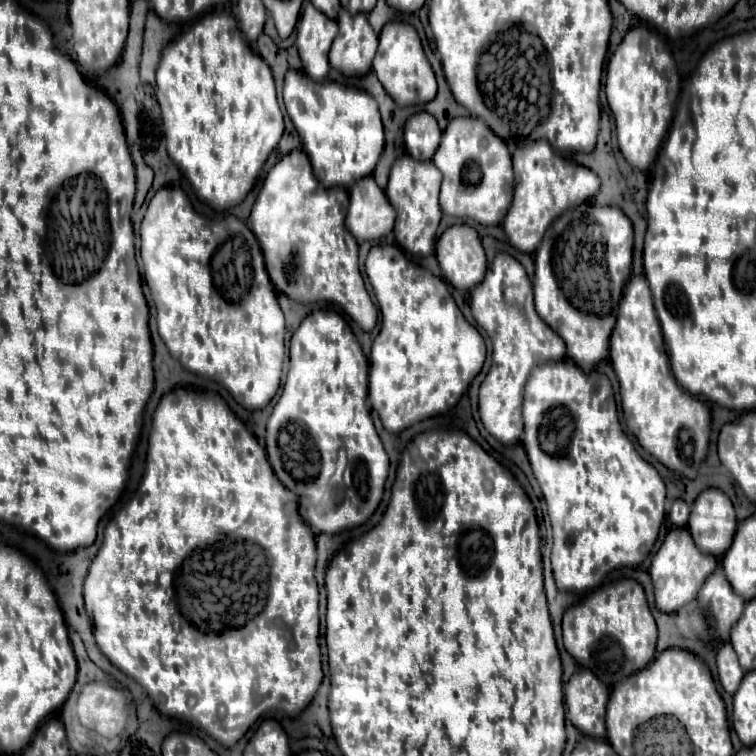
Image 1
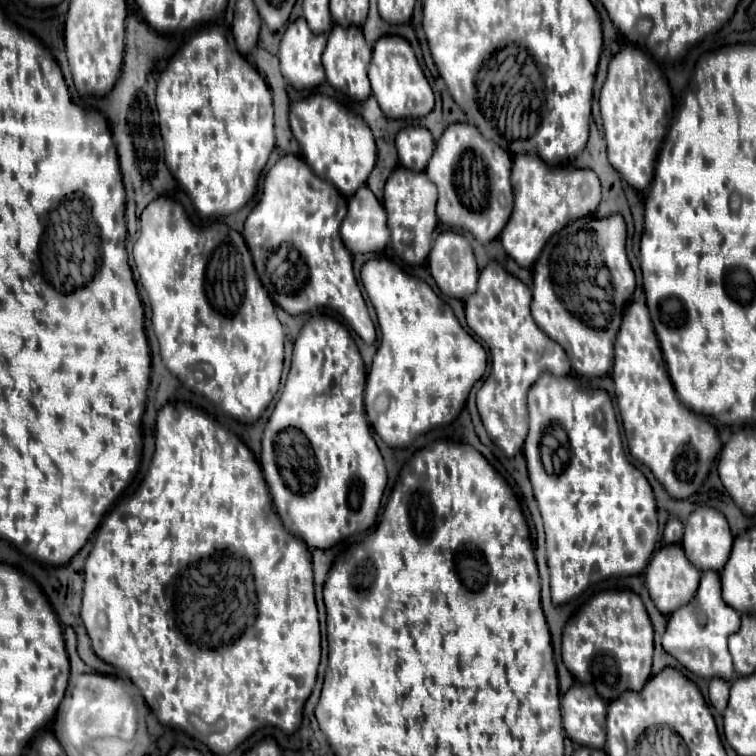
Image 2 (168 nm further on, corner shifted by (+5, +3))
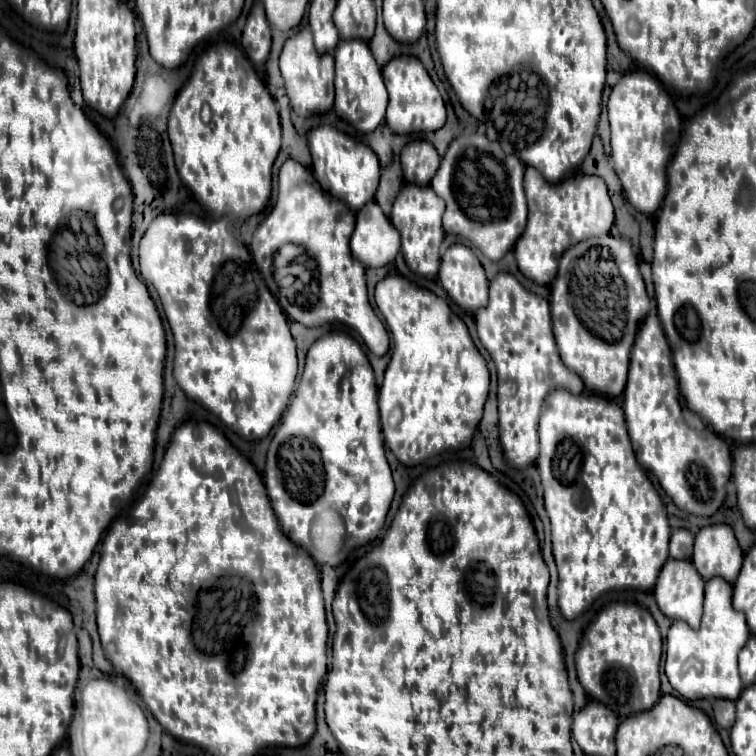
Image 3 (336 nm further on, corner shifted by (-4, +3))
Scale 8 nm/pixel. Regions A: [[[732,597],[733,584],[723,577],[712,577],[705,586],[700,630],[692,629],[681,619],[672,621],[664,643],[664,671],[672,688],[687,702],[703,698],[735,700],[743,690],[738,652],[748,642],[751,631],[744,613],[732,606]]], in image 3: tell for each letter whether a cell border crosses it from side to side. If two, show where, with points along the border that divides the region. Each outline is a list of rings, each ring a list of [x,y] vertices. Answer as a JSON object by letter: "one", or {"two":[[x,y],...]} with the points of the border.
{"A":"one"}

